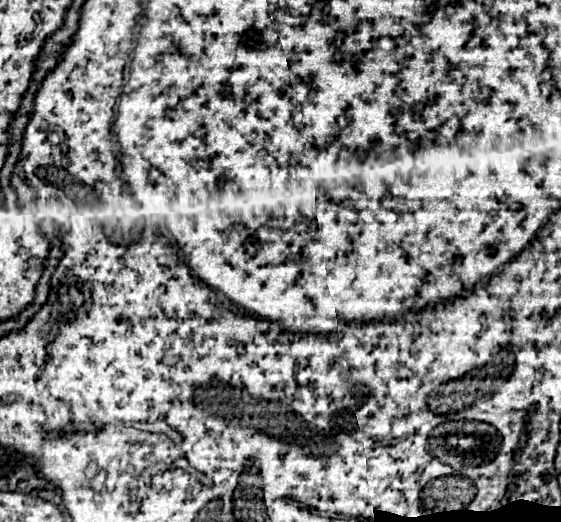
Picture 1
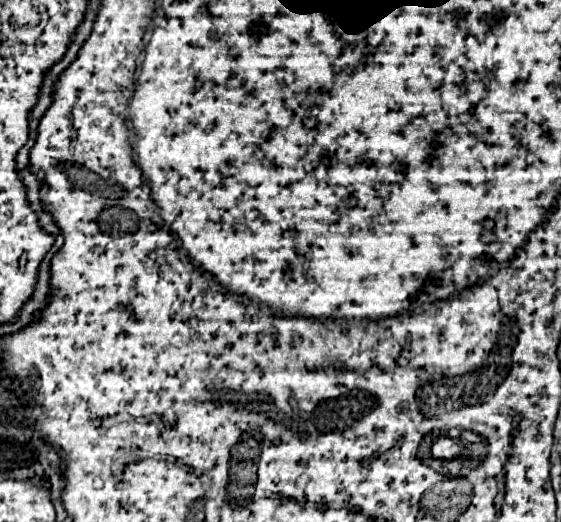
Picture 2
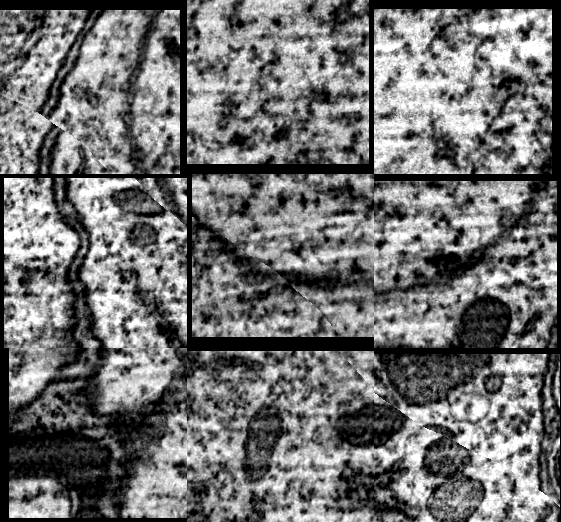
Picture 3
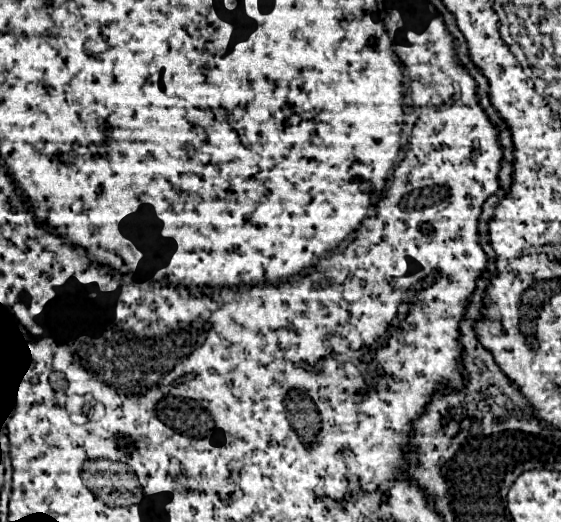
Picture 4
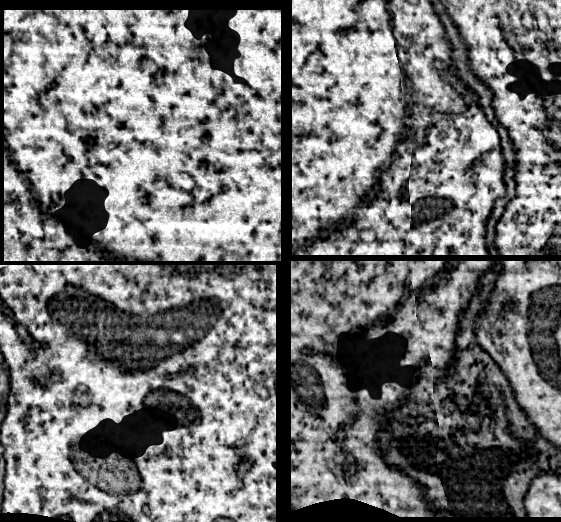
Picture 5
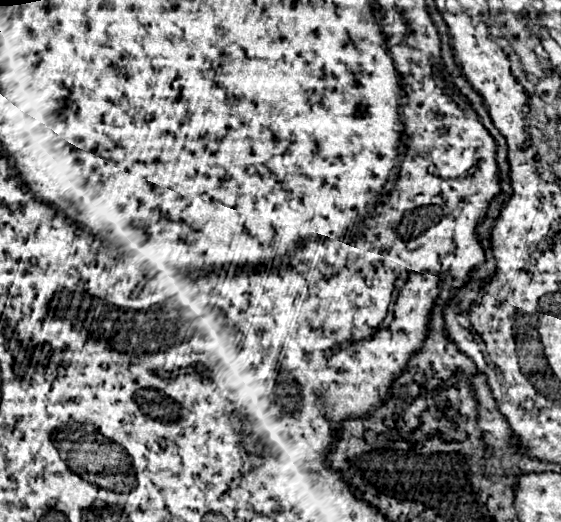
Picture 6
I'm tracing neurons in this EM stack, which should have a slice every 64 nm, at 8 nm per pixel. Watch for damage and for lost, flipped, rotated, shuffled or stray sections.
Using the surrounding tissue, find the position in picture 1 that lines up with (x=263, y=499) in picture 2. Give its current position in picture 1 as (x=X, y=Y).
(x=274, y=507)

